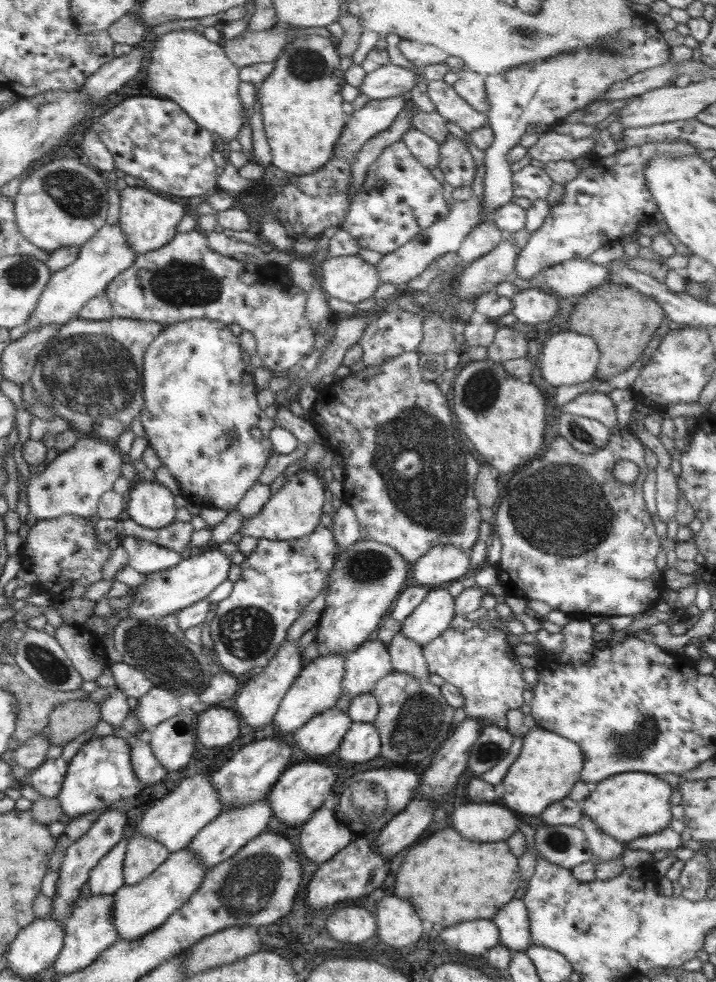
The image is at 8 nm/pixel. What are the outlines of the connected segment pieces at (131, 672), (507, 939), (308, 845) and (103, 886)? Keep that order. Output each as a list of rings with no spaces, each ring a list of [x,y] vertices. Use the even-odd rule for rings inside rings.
[[[125,662],[109,663],[112,678],[116,681],[115,687],[122,690],[126,696],[139,699],[154,686],[153,682],[140,670]]]
[[[512,899],[493,920],[498,927],[500,943],[508,951],[526,951],[533,940],[530,933],[528,909],[522,899]]]
[[[326,806],[313,812],[299,830],[302,854],[310,862],[319,865],[328,862],[358,836],[338,820],[331,808]]]
[[[122,839],[106,853],[90,871],[86,886],[91,894],[114,894],[124,885],[123,864],[126,856],[127,840]]]

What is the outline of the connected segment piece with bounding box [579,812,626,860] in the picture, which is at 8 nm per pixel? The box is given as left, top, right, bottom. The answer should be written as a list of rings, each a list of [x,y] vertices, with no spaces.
[[[582,812],[579,827],[584,831],[584,834],[586,834],[590,850],[595,856],[598,856],[600,860],[622,858],[622,854],[624,854],[626,848],[625,843],[604,834],[584,812]]]

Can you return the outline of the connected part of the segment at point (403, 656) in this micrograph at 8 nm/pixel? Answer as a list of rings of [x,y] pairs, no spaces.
[[[398,632],[393,637],[387,648],[393,672],[402,672],[406,676],[414,676],[414,680],[429,678],[422,647],[412,640],[408,640],[402,632]]]

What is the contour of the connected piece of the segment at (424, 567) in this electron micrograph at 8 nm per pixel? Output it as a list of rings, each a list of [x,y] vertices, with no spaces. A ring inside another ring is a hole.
[[[454,544],[430,548],[414,562],[414,580],[420,586],[431,589],[444,582],[458,581],[473,572],[469,553],[458,550]]]

